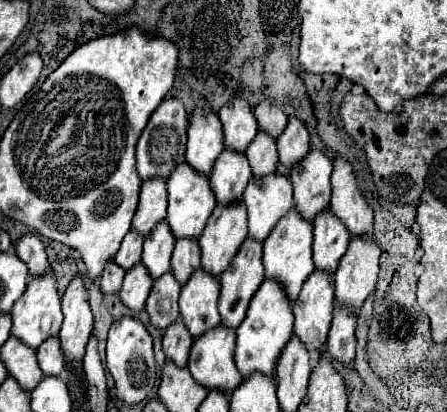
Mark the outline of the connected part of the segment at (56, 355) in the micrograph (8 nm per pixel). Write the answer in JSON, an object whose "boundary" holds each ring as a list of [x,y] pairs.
{"boundary":[[[58,336],[50,338],[50,342],[44,342],[40,346],[40,350],[36,350],[36,354],[38,354],[38,364],[46,376],[66,378],[64,366],[62,366],[62,350],[60,350]]]}

